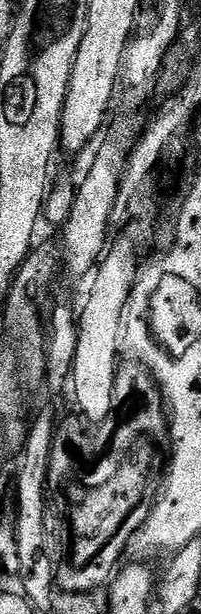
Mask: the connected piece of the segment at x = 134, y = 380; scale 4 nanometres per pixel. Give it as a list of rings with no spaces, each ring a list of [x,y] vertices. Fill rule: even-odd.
[[[128,360],[128,363],[121,365],[116,371],[114,380],[114,392],[112,393],[112,411],[105,422],[99,423],[97,432],[93,438],[72,438],[72,430],[68,426],[61,425],[55,432],[52,442],[52,451],[49,456],[47,493],[50,495],[51,505],[57,506],[64,513],[64,518],[68,521],[68,534],[72,537],[72,547],[68,550],[68,559],[64,562],[64,567],[60,566],[55,571],[55,585],[66,594],[89,594],[96,592],[100,585],[107,583],[109,579],[117,573],[121,565],[120,557],[125,557],[128,542],[138,532],[138,528],[150,516],[153,504],[156,503],[157,496],[160,495],[160,487],[166,478],[166,455],[170,450],[170,419],[166,409],[163,394],[160,387],[156,385],[155,378],[135,361]]]

